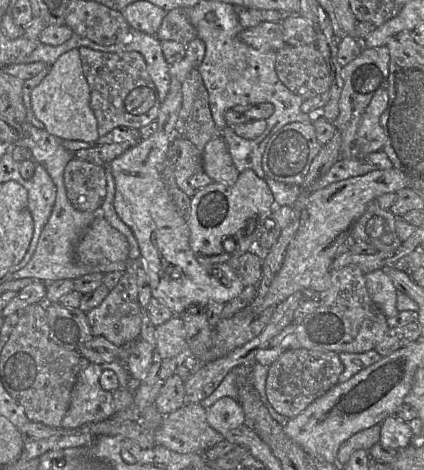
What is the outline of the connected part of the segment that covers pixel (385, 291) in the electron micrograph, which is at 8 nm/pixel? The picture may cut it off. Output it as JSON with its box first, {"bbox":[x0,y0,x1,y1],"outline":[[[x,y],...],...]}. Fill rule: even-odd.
{"bbox":[365,269,398,318],"outline":[[[378,269],[365,274],[365,285],[373,302],[387,318],[395,317],[398,314],[397,289],[383,270]]]}

